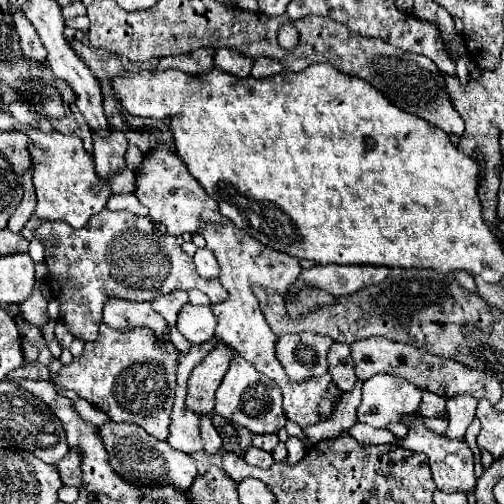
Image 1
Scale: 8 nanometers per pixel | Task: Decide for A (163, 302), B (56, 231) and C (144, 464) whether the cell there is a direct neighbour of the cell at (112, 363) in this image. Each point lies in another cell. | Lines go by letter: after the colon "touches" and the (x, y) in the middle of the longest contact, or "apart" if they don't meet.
A: apart
B: touches (97, 334)
C: touches (141, 427)

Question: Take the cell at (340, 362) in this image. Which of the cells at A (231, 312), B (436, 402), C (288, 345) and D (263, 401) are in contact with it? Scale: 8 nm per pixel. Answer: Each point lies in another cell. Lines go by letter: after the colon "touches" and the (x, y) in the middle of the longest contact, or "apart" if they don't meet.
A: touches (331, 377)
B: apart
C: touches (326, 358)
D: apart

